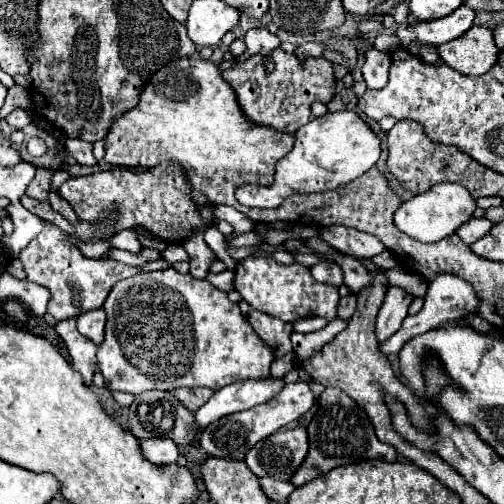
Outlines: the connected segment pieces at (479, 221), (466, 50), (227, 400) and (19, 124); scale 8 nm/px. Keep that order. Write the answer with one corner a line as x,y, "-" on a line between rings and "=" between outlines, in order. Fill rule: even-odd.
472,218
472,220
468,220
464,226
460,226
458,230
456,230
456,234
462,238
462,242
466,242
466,244
472,244
472,242
476,242
478,238
482,238
484,234
488,234
488,230
494,226
494,222
490,222
490,220
486,220
486,218
=
470,28
456,40
436,46
440,60
466,76
482,76
496,64
498,48
490,28
=
250,380
246,384
230,384
228,388
220,388
200,410
194,412
194,428
202,432
212,422
220,420
222,416
248,410
256,404
264,404
270,400
280,388
282,380
=
12,112
10,116
6,116
4,118
12,128
16,128
16,130
22,130
24,126
28,126
30,122
32,122
32,116
28,114
28,112

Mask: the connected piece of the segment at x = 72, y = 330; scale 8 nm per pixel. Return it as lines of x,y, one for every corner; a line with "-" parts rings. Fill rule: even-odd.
74,318
72,320
62,320
54,328
68,346
68,352
70,352
70,358
72,358
72,368
76,372
80,372
82,378
84,378
84,384
90,386
92,376
96,372
96,350
98,350
98,346
92,340
84,338
76,330
76,320

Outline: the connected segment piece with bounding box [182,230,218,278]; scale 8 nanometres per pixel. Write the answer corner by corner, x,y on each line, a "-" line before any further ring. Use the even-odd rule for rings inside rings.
199,230
182,244
184,250
190,254
190,274
194,278
206,278
210,264
218,260
218,256
204,242
204,233
205,230

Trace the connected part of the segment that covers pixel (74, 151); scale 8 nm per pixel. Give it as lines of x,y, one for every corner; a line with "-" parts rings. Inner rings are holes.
66,138
64,150
66,150
66,154
70,154
72,158
76,158
78,164
84,164
84,166
96,164
96,160
94,160
94,156
92,156
92,144
86,142
86,140

